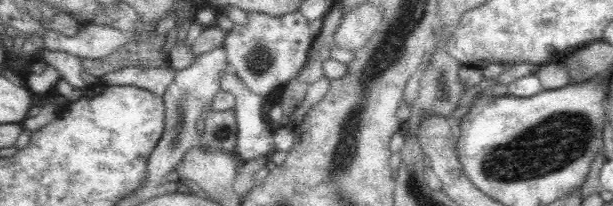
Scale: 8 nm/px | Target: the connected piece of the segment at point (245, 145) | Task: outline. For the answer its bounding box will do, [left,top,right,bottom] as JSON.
[221,66,294,163]

